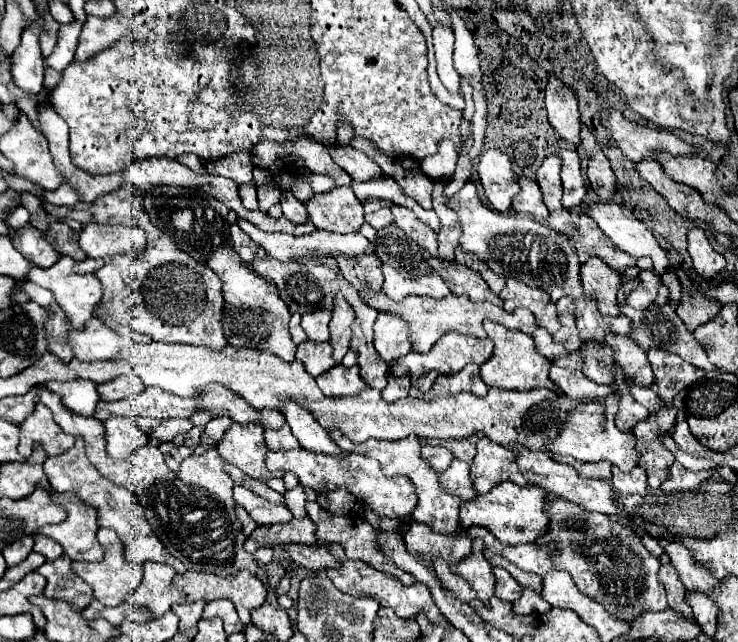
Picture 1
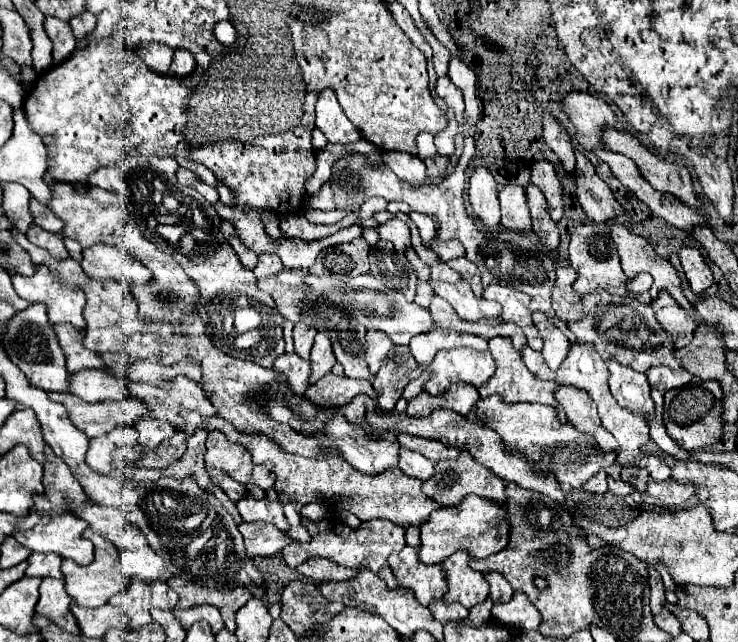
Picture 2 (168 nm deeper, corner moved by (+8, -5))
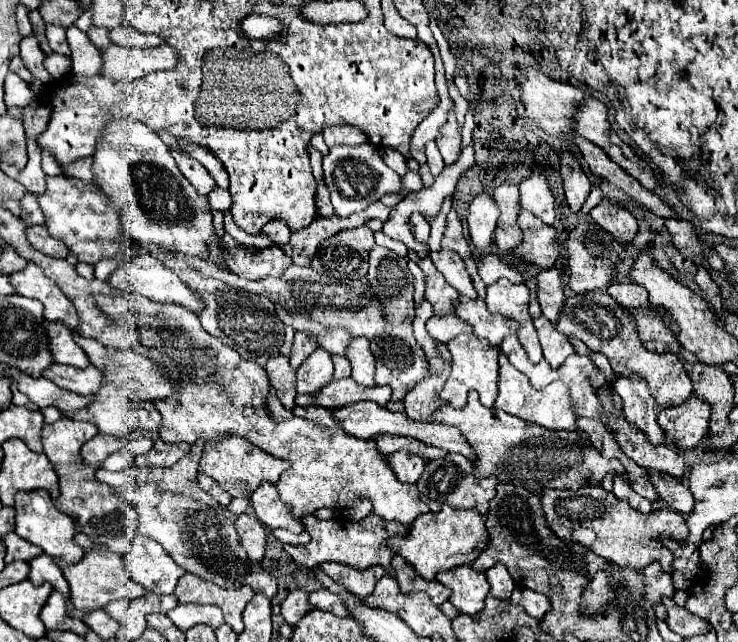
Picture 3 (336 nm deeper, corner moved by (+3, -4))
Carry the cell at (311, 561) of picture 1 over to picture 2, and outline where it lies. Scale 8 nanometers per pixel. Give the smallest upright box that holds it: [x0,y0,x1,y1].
[296,559,358,581]

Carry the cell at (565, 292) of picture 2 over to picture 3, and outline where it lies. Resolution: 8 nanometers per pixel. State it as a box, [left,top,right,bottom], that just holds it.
[537,268,565,324]

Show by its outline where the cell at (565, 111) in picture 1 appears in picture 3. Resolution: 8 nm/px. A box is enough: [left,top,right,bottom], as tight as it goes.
[559,150,591,212]

